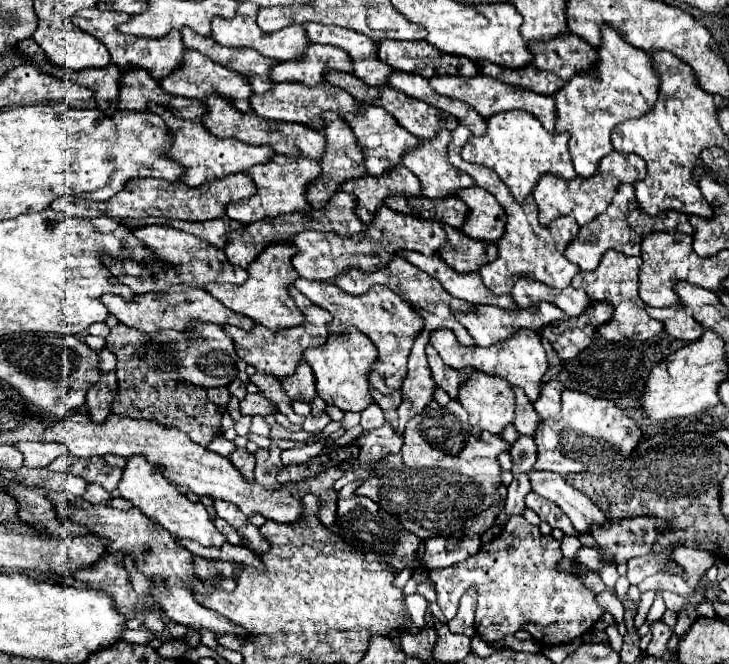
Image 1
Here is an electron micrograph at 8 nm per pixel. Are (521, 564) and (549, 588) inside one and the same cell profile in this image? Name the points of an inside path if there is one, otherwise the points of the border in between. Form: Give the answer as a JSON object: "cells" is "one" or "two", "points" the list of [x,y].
{"cells":"one","points":[[535,572]]}

